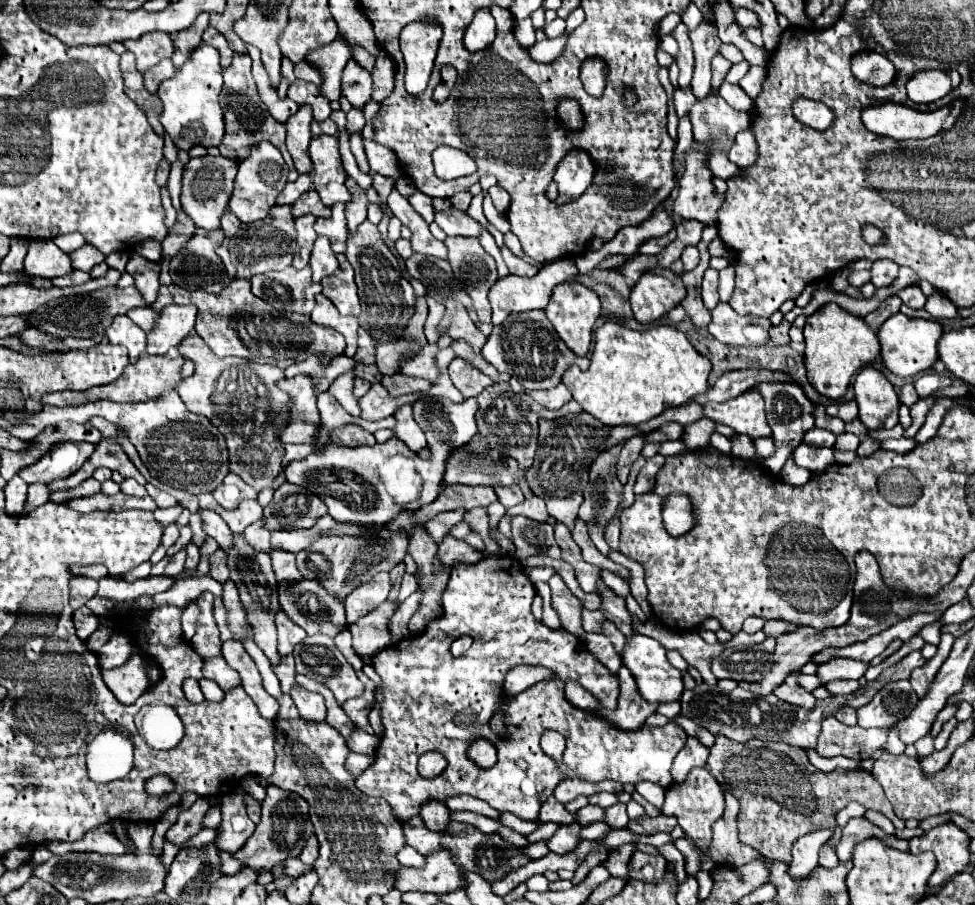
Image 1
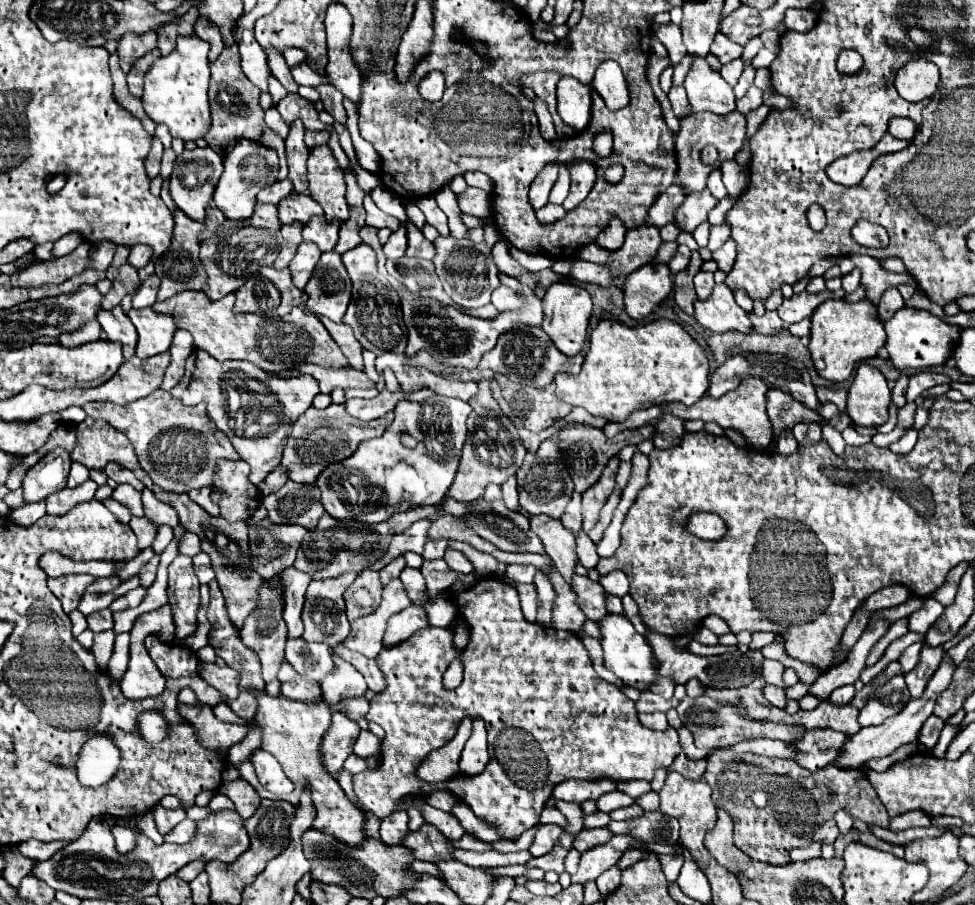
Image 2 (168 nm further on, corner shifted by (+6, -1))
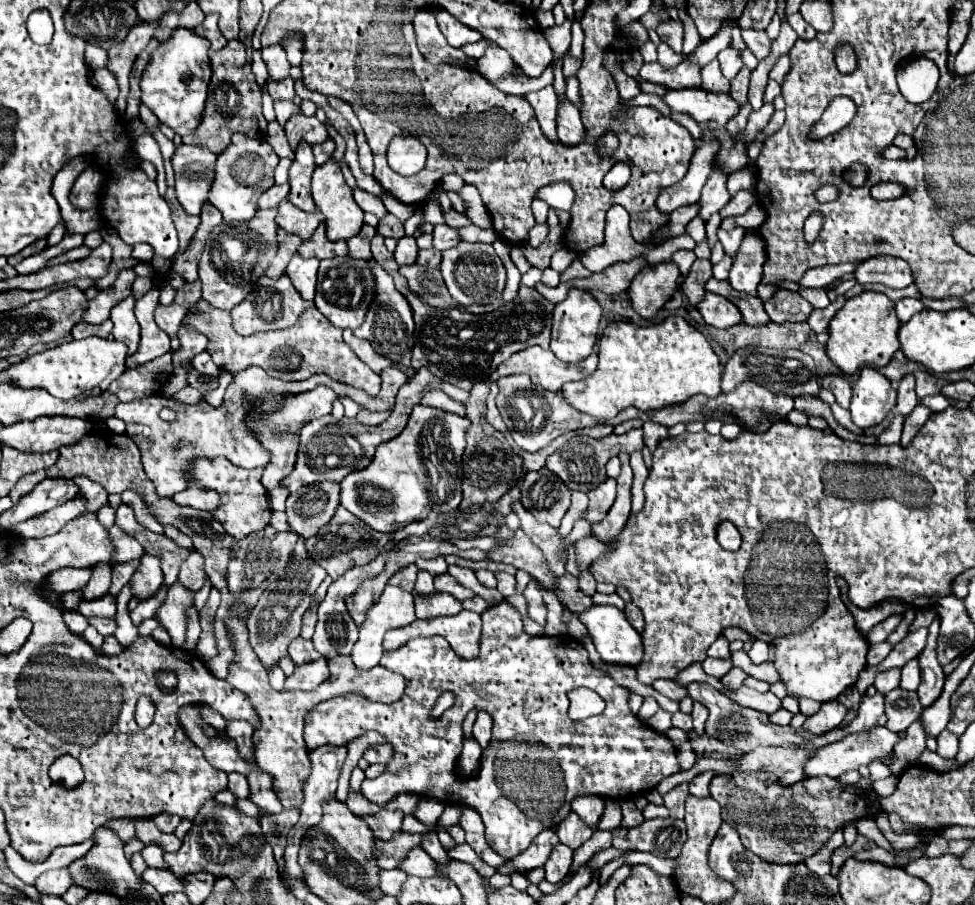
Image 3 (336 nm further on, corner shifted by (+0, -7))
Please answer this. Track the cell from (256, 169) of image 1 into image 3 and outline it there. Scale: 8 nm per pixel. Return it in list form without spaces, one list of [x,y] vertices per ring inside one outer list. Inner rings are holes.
[[[234,133],[232,143],[216,159],[216,173],[208,201],[220,209],[224,221],[250,221],[256,213],[260,195],[274,185],[276,165],[278,157],[264,139],[250,139],[242,133]]]

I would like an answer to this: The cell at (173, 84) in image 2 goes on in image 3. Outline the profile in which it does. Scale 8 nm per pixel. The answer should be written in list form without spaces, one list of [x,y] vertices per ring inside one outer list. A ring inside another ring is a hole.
[[[174,29],[170,39],[160,43],[160,47],[152,53],[150,63],[142,73],[142,103],[158,117],[160,123],[166,123],[178,135],[194,133],[196,125],[200,123],[200,113],[204,109],[210,81],[208,49],[208,41],[204,41],[204,37],[196,35],[194,31]]]

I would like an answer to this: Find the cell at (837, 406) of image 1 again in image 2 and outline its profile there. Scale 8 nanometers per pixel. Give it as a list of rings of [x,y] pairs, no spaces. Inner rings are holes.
[[[816,389],[818,401],[820,403],[834,403],[840,413],[846,411],[846,391],[836,391],[836,389]]]

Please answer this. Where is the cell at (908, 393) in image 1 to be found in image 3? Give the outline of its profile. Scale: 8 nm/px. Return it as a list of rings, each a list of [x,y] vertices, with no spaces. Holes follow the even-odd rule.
[[[904,375],[897,390],[897,403],[894,411],[906,417],[916,405],[918,405],[918,395],[914,391],[914,375]]]

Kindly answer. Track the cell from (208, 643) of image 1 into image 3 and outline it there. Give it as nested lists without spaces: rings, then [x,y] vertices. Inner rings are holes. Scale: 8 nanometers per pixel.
[[[172,585],[166,591],[162,605],[156,609],[154,619],[170,633],[172,645],[180,647],[184,643],[184,609],[192,605],[192,593],[188,589],[180,589],[180,585]]]

